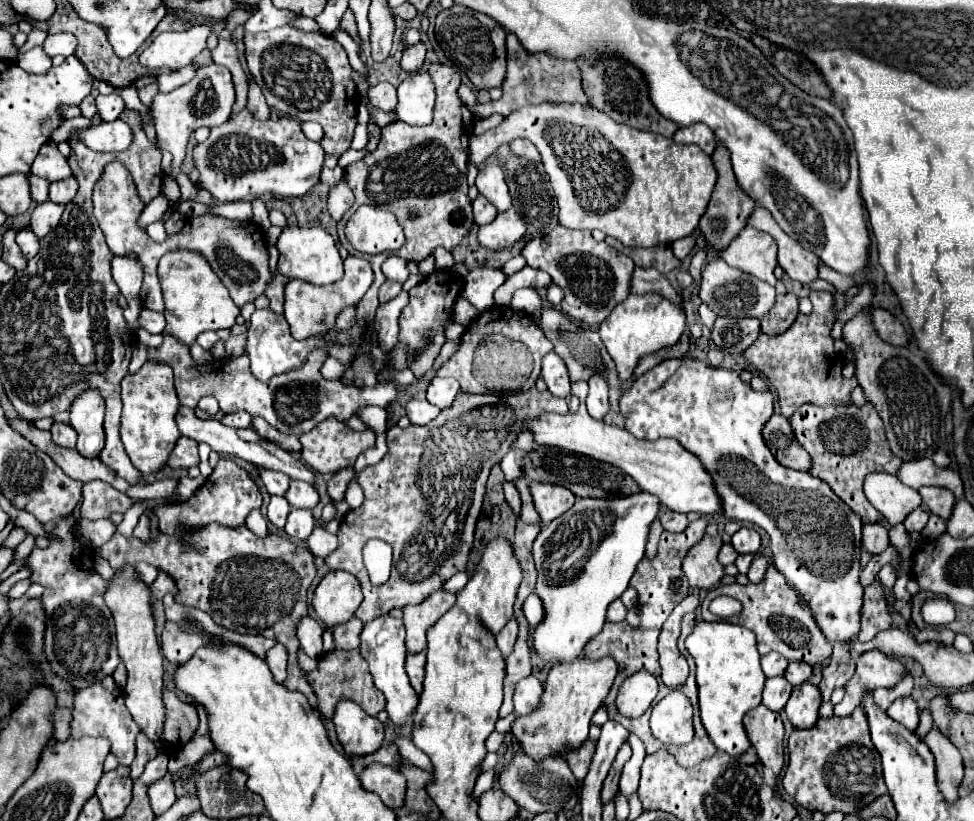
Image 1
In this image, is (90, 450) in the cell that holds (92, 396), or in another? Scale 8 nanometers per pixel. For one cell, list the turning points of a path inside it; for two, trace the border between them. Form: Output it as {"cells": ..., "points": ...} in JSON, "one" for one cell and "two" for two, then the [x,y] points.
{"cells":"one","points":[[97,439]]}

